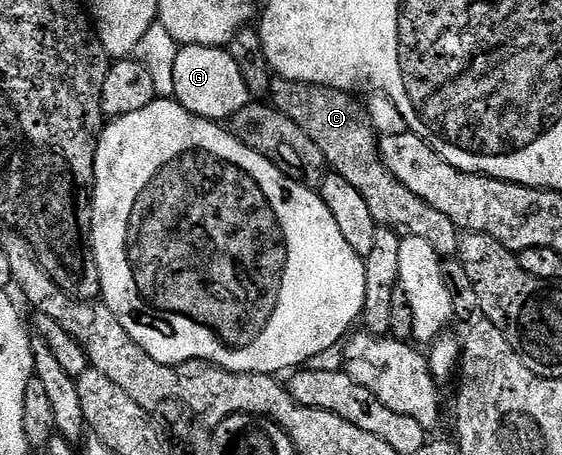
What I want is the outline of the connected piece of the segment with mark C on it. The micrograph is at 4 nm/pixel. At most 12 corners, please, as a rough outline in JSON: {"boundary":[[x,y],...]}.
{"boundary":[[273,77],[273,105],[356,188],[391,173],[349,91]]}

